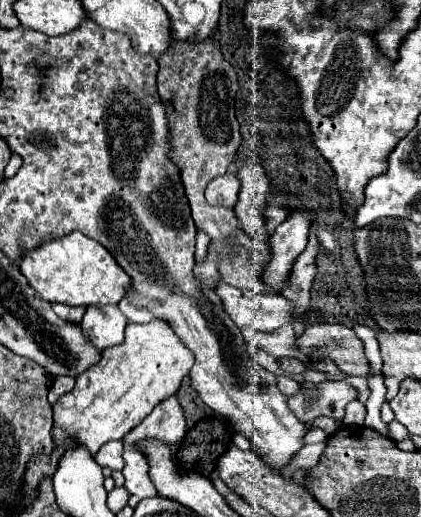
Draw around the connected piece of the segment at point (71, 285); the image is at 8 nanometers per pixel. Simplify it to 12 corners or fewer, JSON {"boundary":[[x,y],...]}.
{"boundary":[[82,232],[24,252],[46,302],[118,304],[130,278]]}

